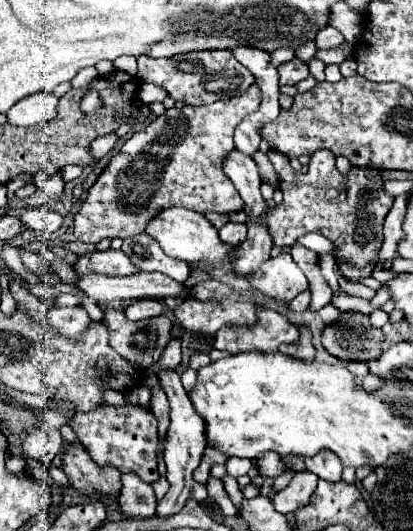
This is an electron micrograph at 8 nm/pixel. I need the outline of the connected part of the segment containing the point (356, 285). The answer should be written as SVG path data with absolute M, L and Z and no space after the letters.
M337 270L336 272L340 287L348 294L362 298L369 298L369 300L376 295L377 291L359 282L351 282L347 280L339 273L339 270Z

